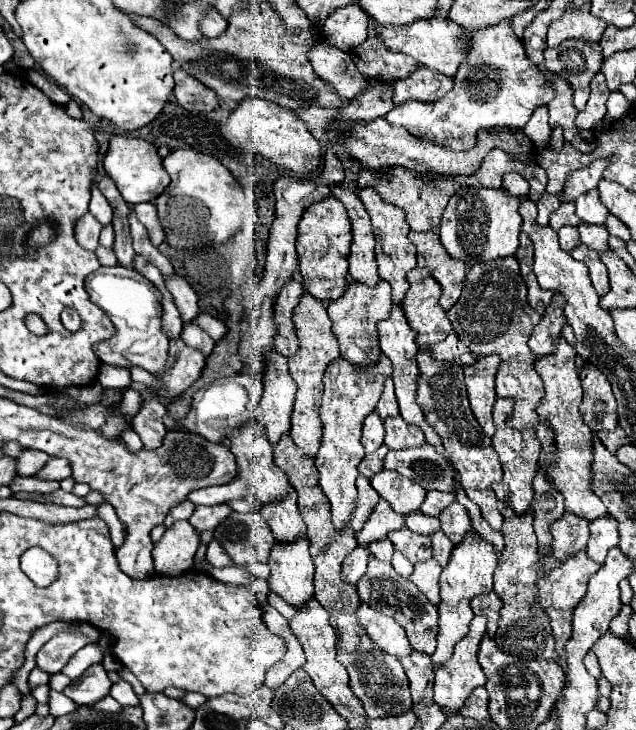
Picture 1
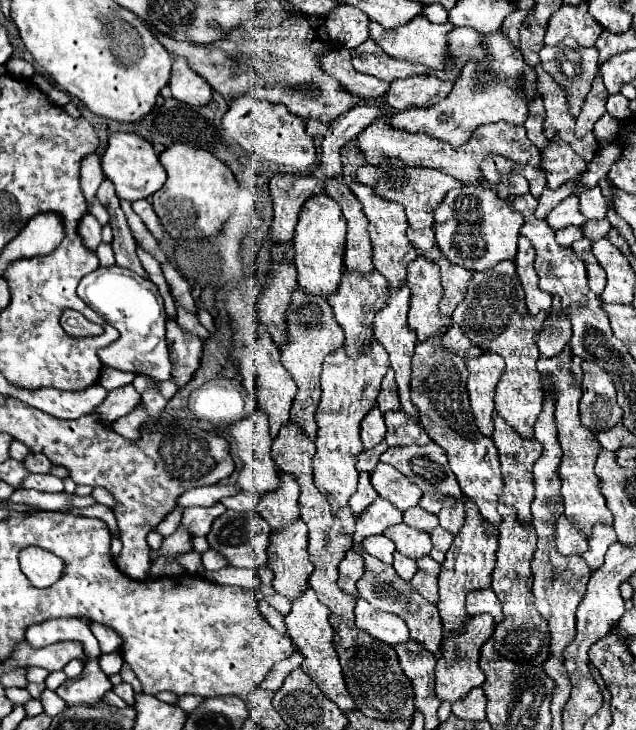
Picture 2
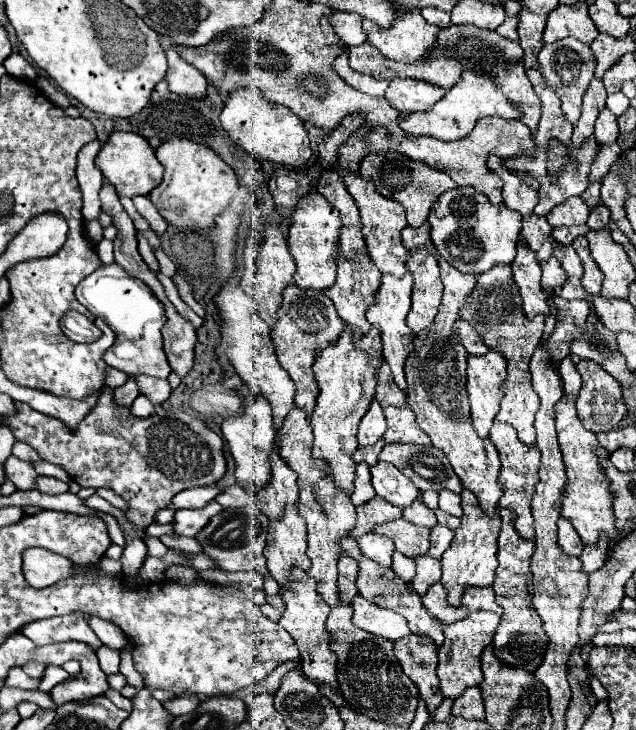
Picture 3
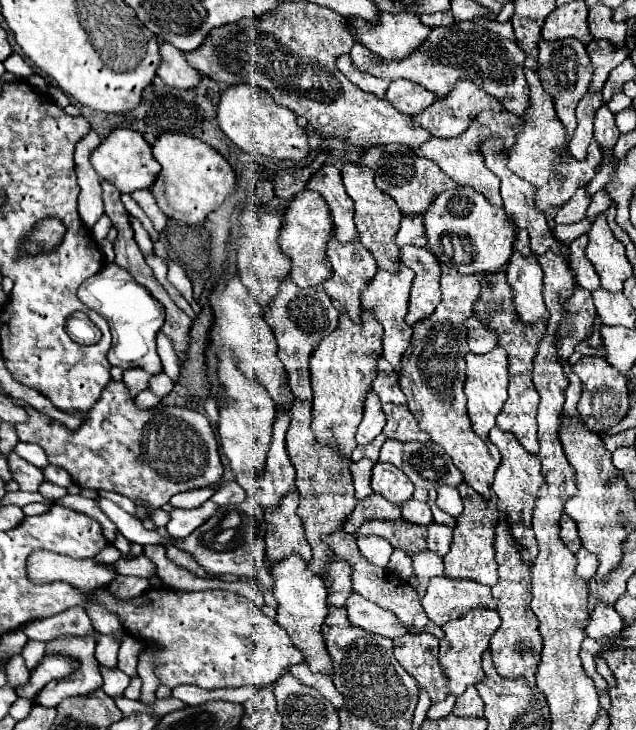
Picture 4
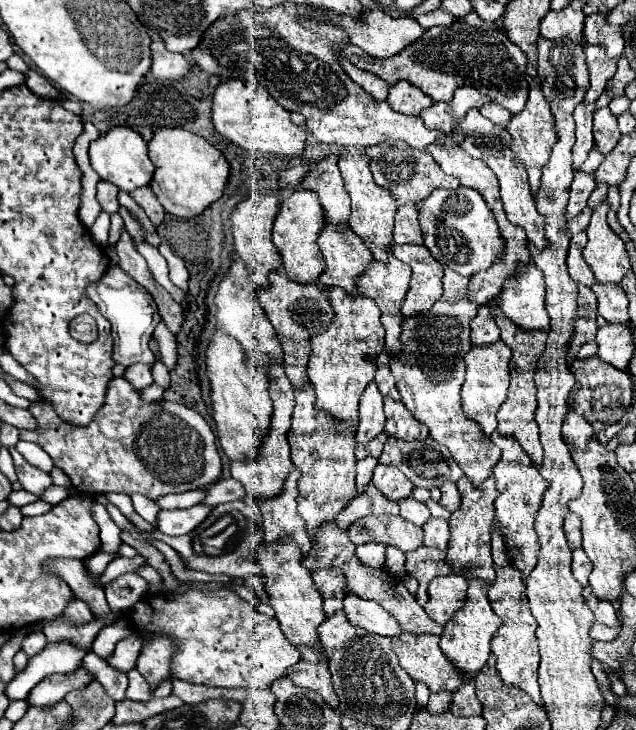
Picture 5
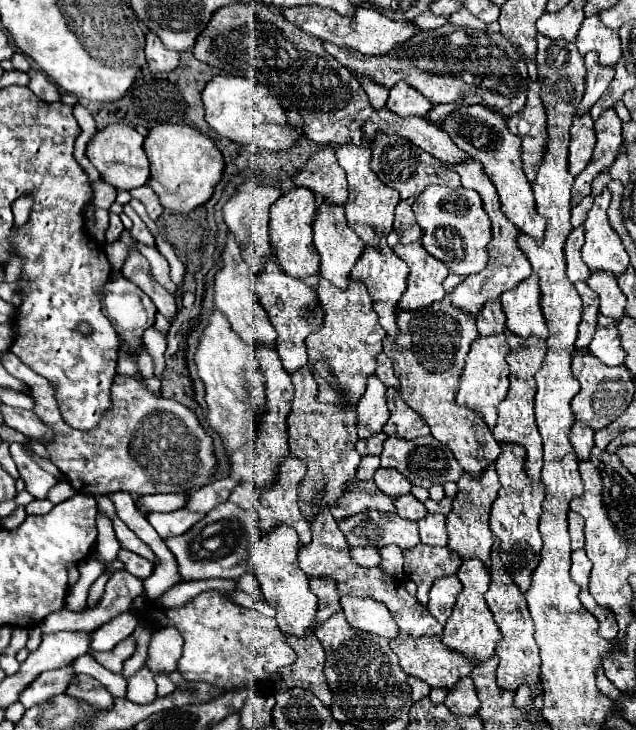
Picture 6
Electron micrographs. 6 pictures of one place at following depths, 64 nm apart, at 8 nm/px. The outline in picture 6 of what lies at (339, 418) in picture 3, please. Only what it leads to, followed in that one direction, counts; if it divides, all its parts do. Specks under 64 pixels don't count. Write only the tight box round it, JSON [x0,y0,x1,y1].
[306,280,386,404]

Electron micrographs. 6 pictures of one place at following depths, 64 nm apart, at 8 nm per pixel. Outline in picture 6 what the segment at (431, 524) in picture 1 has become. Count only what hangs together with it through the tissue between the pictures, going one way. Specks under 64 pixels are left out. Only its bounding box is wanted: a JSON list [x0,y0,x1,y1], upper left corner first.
[394,494,428,522]

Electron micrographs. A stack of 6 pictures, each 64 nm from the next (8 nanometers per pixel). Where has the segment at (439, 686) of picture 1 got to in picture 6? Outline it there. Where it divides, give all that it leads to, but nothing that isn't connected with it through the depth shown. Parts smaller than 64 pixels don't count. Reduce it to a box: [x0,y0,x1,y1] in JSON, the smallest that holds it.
[442,558,498,664]

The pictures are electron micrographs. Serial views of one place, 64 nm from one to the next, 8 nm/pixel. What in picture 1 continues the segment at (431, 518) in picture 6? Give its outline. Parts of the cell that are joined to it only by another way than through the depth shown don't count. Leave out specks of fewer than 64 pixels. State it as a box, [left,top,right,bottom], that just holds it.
[432,532,452,568]

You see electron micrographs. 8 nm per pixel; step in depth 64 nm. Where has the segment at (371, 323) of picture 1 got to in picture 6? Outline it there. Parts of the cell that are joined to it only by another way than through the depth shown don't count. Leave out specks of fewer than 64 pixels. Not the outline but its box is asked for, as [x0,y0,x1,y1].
[314,202,364,290]

